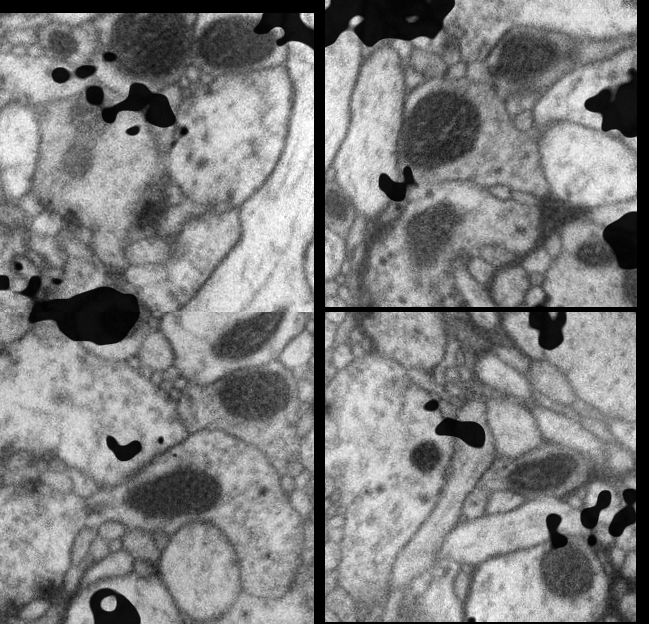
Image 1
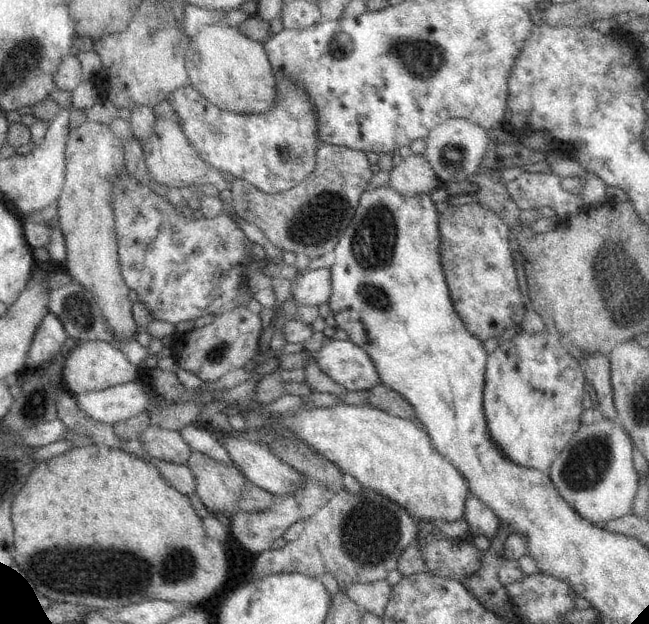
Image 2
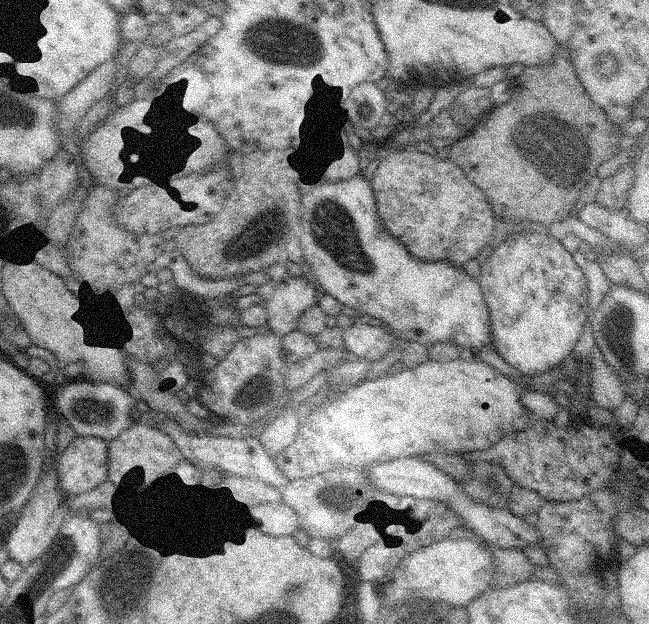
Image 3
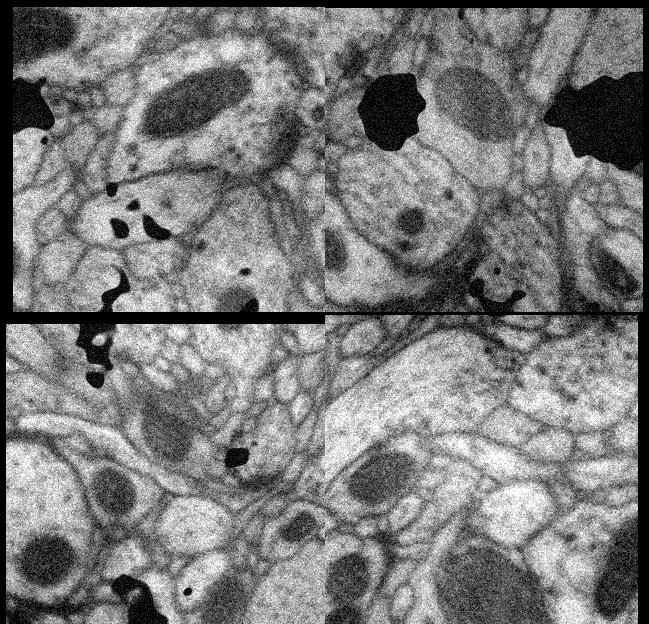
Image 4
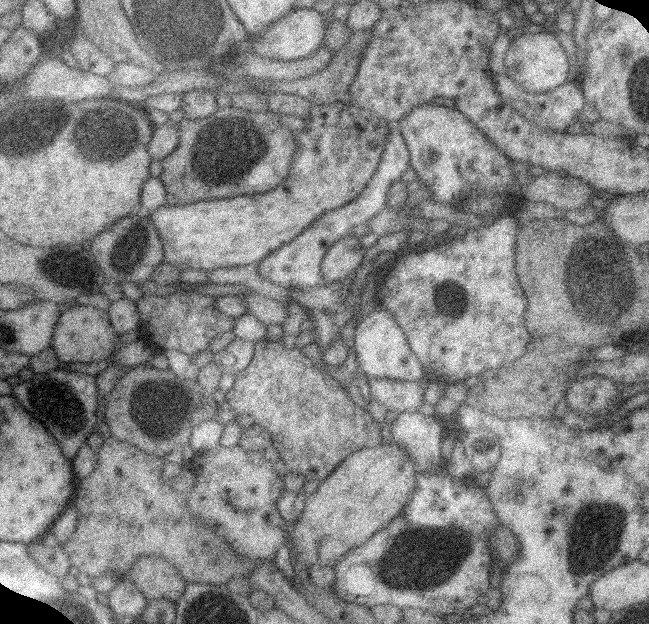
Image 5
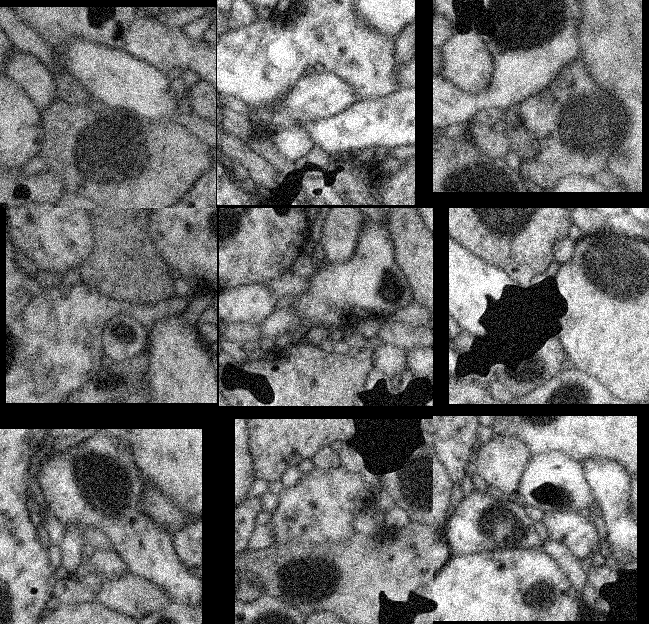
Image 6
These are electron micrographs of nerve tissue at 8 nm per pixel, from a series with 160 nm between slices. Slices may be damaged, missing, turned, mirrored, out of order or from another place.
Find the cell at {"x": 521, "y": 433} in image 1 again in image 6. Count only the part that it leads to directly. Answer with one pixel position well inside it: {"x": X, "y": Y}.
{"x": 502, "y": 463}

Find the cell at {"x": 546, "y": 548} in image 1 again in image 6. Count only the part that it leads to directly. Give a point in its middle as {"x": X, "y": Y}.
{"x": 486, "y": 612}

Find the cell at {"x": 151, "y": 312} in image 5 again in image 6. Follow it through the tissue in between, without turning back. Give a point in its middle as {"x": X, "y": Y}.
{"x": 451, "y": 430}

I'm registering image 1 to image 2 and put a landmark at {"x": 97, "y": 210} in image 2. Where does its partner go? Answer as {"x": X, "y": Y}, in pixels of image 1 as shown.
{"x": 401, "y": 553}

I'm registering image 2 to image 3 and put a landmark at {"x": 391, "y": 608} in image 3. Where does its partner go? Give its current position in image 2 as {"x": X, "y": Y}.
{"x": 254, "y": 613}

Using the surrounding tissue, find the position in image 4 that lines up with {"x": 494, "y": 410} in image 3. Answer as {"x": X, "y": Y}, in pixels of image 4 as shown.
{"x": 502, "y": 361}

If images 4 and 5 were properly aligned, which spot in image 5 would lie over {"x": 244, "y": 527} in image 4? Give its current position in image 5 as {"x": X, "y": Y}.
{"x": 109, "y": 287}

